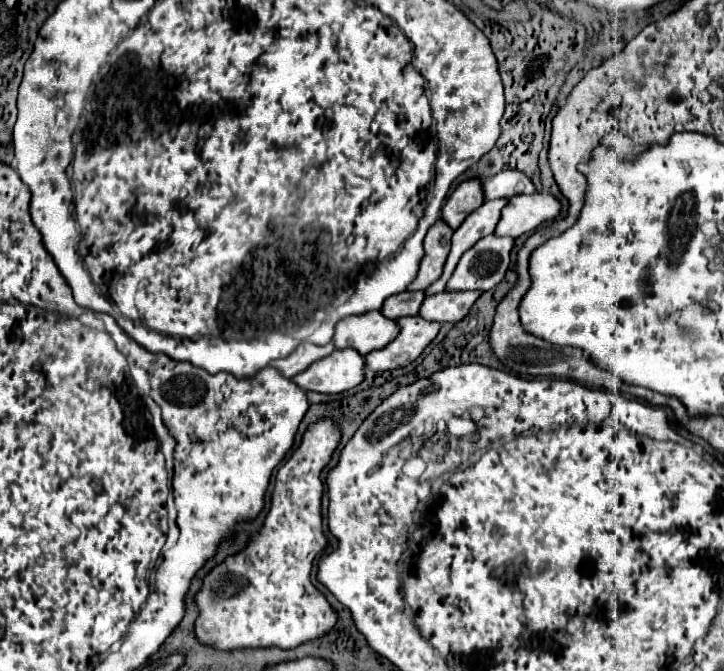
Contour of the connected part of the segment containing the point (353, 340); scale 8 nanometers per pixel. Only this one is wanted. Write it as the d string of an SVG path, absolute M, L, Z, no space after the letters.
M368 311L368 315L344 317L336 323L332 341L336 349L354 349L360 355L380 349L398 335L398 325L392 319L386 319L380 311Z

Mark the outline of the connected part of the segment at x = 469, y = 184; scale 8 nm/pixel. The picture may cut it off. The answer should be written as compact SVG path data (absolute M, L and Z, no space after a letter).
M478 179L462 181L442 207L442 219L450 225L450 229L456 229L482 203L482 183Z

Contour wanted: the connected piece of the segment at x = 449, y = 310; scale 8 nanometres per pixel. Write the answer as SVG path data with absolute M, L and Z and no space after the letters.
M462 291L462 293L438 293L432 297L426 297L420 307L420 317L428 321L438 323L458 323L464 319L474 305L474 301L480 297L480 291Z

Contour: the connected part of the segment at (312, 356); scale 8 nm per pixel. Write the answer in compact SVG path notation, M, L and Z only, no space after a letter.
M302 343L300 347L296 347L296 351L292 355L288 355L288 359L276 359L276 363L272 363L272 367L276 367L284 377L294 377L296 373L304 371L310 363L330 355L334 349L334 343L328 345L312 345L312 343Z

